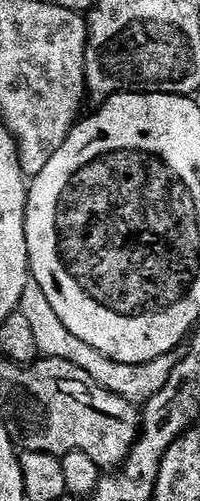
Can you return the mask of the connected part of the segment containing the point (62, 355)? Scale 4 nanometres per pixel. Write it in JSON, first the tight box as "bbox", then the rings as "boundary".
{"bbox":[18,280,180,404],"boundary":[[[33,280],[24,288],[24,296],[20,300],[18,310],[27,318],[32,327],[39,355],[68,360],[68,364],[76,364],[76,368],[84,368],[84,372],[88,372],[88,376],[92,376],[92,380],[96,380],[100,388],[108,388],[108,392],[128,402],[144,404],[152,400],[152,396],[156,396],[156,392],[160,392],[160,388],[168,384],[172,370],[176,368],[180,359],[177,353],[165,354],[151,362],[133,366],[104,356],[96,348],[92,348],[92,344],[84,344],[84,340],[72,336],[72,332],[64,328],[64,320],[56,316],[56,311],[52,309],[48,296],[44,296],[44,288],[40,288],[40,284],[36,284]]]}

